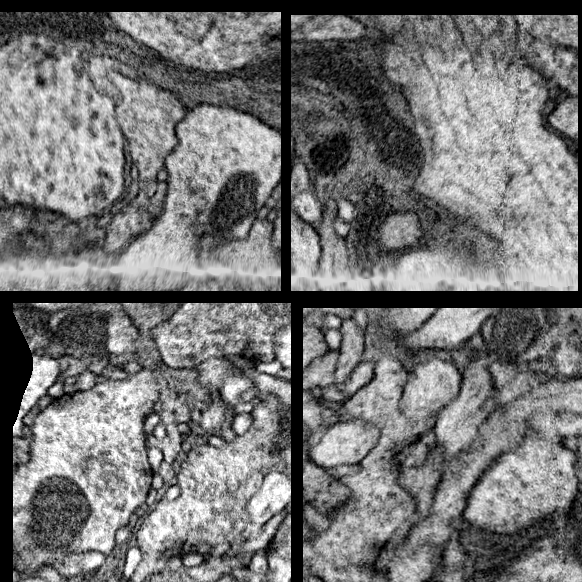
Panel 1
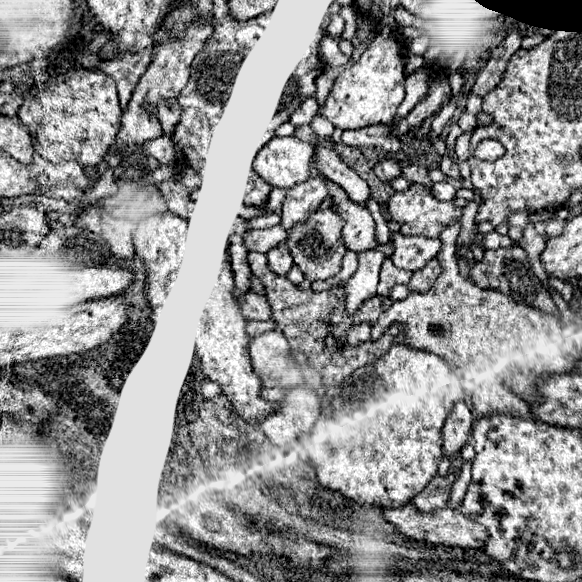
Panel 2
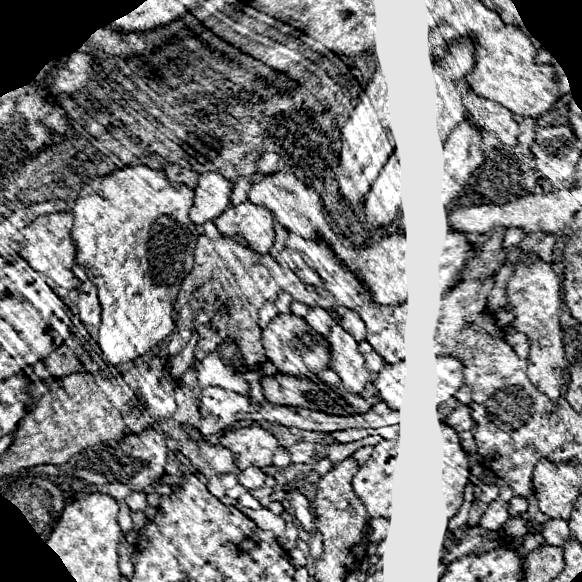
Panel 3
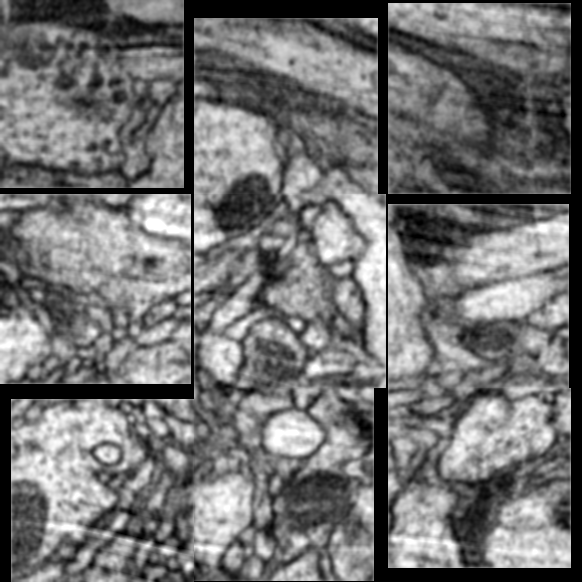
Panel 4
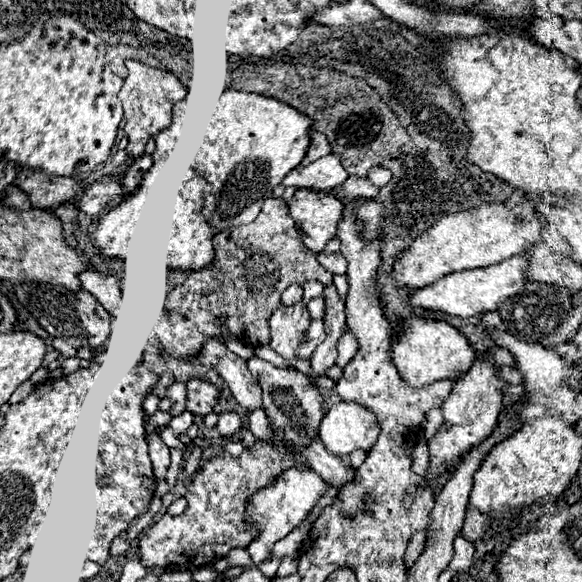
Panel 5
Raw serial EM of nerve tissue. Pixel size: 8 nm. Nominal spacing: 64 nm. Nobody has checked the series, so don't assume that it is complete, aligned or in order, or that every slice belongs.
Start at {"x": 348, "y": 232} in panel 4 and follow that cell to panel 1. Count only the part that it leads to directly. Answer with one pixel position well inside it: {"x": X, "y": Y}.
{"x": 300, "y": 246}

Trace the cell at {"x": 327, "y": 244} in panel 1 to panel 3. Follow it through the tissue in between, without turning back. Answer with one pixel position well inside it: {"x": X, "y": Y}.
{"x": 522, "y": 425}

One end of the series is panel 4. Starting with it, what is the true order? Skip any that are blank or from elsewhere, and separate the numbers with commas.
4, 2, 3, 5, 1

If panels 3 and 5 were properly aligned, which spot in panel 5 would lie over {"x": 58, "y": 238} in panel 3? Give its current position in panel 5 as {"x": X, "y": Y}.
{"x": 158, "y": 98}

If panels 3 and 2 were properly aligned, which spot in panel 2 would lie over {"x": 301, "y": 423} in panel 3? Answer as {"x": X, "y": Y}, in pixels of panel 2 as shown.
{"x": 371, "y": 197}

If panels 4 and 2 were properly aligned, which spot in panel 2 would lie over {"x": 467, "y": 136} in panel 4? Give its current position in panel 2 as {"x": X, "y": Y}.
{"x": 65, "y": 440}

